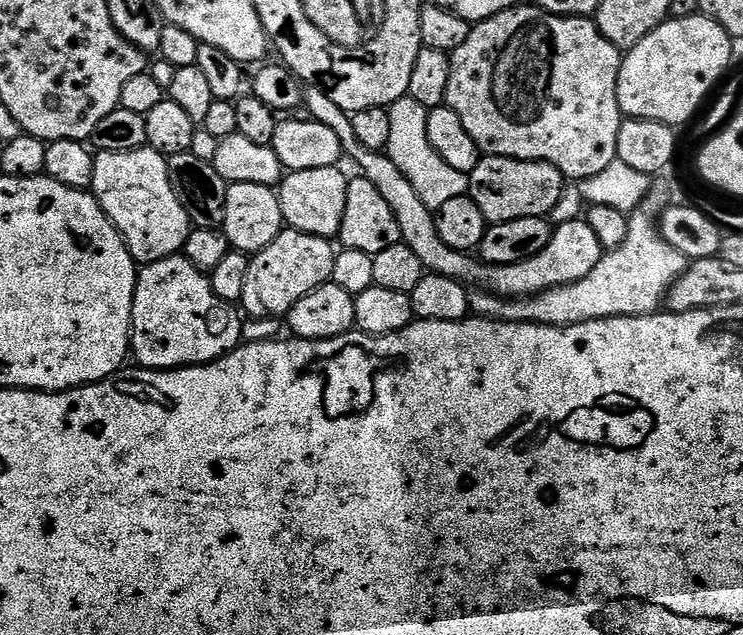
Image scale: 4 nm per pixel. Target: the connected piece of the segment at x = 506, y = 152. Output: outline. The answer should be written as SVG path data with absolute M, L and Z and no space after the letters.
M535 6L507 8L489 20L479 21L466 38L466 42L462 42L458 50L450 53L450 59L452 65L450 66L450 82L446 86L447 107L452 108L454 114L458 114L458 118L462 118L462 126L466 126L466 134L474 138L474 142L483 155L505 156L519 160L544 160L547 164L553 164L565 178L572 182L579 182L601 173L606 166L610 165L610 162L617 159L618 130L622 119L618 102L618 74L622 52L596 29L595 19L582 16L555 16Z

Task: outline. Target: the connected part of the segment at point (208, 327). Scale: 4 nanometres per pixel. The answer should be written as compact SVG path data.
M182 254L167 256L139 269L132 303L132 334L130 352L135 363L142 368L167 370L189 368L191 364L208 364L240 347L241 321L232 317L233 309L218 298L212 289L212 281L200 272Z

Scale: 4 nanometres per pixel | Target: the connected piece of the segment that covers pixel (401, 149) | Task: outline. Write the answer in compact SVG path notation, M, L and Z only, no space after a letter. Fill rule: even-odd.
M410 95L395 100L387 109L390 118L390 142L386 154L392 159L394 166L406 176L406 182L414 186L414 190L423 200L435 202L437 205L445 204L455 196L465 195L468 190L467 175L454 170L454 166L446 166L446 162L438 158L434 146L430 146L430 138L426 138L429 109L424 108L422 102L414 102Z

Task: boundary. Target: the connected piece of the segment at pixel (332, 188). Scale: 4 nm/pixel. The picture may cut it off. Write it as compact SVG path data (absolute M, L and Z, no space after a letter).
M339 167L288 172L278 185L280 209L285 225L291 231L305 232L311 236L336 238L340 234L342 210L346 208L346 186L349 177L340 173Z

